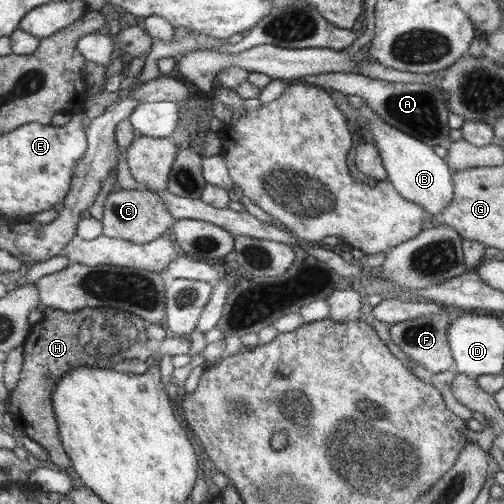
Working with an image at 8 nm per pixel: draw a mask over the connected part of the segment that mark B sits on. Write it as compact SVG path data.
M347 96L347 99L355 108L362 111L363 117L370 119L369 134L382 160L386 172L385 180L389 181L394 186L395 192L407 199L407 202L414 202L433 218L440 216L454 196L453 174L446 161L437 157L433 148L426 146L422 140L411 138L396 127L383 122L373 110L366 108L366 102L363 102L362 98Z

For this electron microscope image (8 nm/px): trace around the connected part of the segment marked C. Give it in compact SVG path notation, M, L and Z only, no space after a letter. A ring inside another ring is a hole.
M137 187L135 189L120 189L110 192L104 202L102 210L102 235L109 238L120 238L133 244L147 244L154 241L165 228L171 226L170 211L164 200L149 189Z

